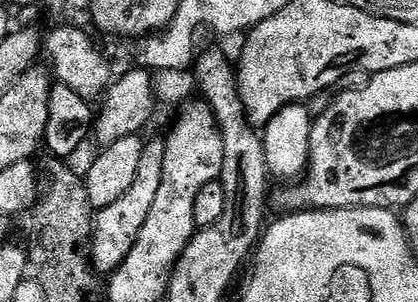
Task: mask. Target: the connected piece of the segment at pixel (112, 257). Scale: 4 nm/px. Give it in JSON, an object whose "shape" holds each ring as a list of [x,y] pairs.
{"shape":[[[148,141],[141,152],[141,160],[137,163],[137,176],[133,176],[133,184],[121,200],[109,204],[109,208],[95,210],[93,214],[93,233],[91,236],[91,265],[100,275],[110,276],[115,269],[133,252],[133,244],[137,244],[137,236],[141,236],[141,228],[145,220],[149,220],[149,208],[153,208],[153,200],[157,196],[157,188],[161,188],[161,172],[165,168],[166,141]]]}

